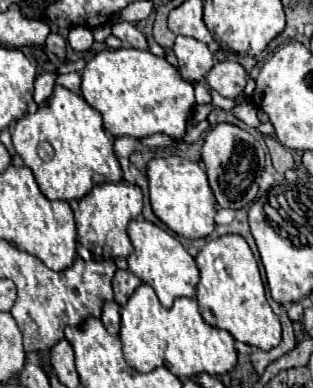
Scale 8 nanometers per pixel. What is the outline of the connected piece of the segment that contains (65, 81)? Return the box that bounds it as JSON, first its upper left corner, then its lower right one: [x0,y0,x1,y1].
[55,72,81,92]

